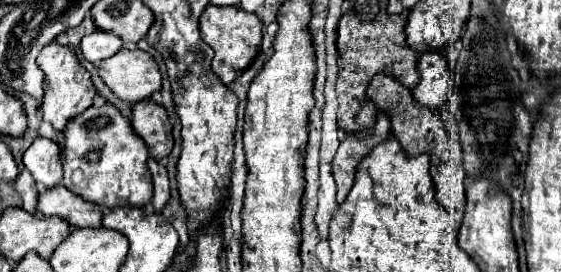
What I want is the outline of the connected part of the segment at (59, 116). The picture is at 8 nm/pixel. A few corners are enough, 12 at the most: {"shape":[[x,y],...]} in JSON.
{"shape":[[71,47],[37,55],[45,73],[41,119],[63,131],[93,105],[91,75]]}

